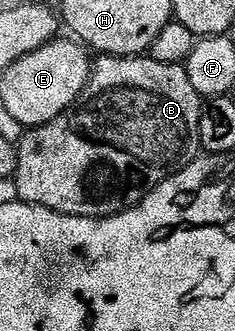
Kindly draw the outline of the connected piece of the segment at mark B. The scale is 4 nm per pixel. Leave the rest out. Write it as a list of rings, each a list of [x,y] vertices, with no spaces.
[[[100,56],[92,62],[92,75],[88,77],[86,88],[82,91],[76,102],[66,112],[62,112],[54,120],[50,120],[41,126],[31,127],[18,143],[18,157],[16,160],[16,196],[21,202],[28,202],[32,206],[50,208],[59,214],[66,216],[78,216],[79,218],[109,218],[115,214],[121,214],[123,210],[134,208],[147,196],[158,184],[162,184],[170,176],[182,172],[201,157],[200,137],[198,136],[198,116],[202,99],[198,92],[194,92],[194,84],[190,84],[190,76],[183,65],[158,64],[151,56],[137,56],[134,58],[113,58]]]

